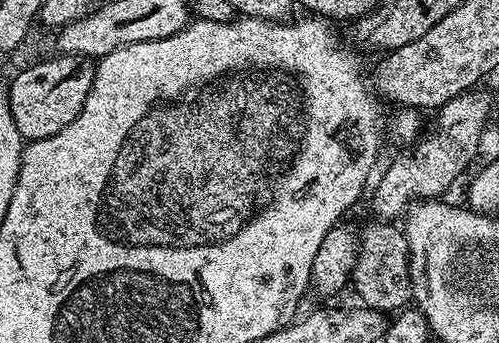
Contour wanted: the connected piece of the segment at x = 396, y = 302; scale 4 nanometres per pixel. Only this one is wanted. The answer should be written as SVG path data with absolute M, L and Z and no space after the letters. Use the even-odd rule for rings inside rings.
M374 223L359 233L359 257L352 267L351 281L362 304L384 315L395 315L412 304L409 247L402 228L395 223Z

